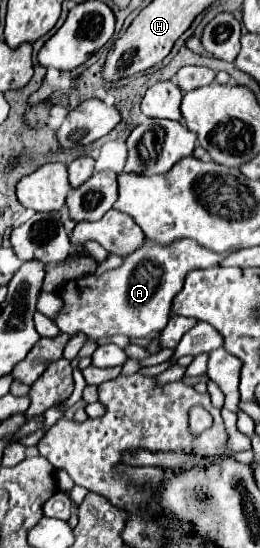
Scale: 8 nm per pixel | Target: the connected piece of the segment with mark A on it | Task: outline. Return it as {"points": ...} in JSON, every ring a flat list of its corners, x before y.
{"points":[[144,238,144,244,138,250,124,256,122,266,100,276,92,274,88,278,82,276,70,280,58,292,64,306,52,320,60,328,60,332,68,334,70,338,80,332,86,334,90,340,114,334,124,334,128,338,150,336,166,328,170,320,172,300,182,290,186,274,196,268,218,266,222,258,224,256,214,254,214,250,204,248,188,238,180,238,172,244,158,244]]}

